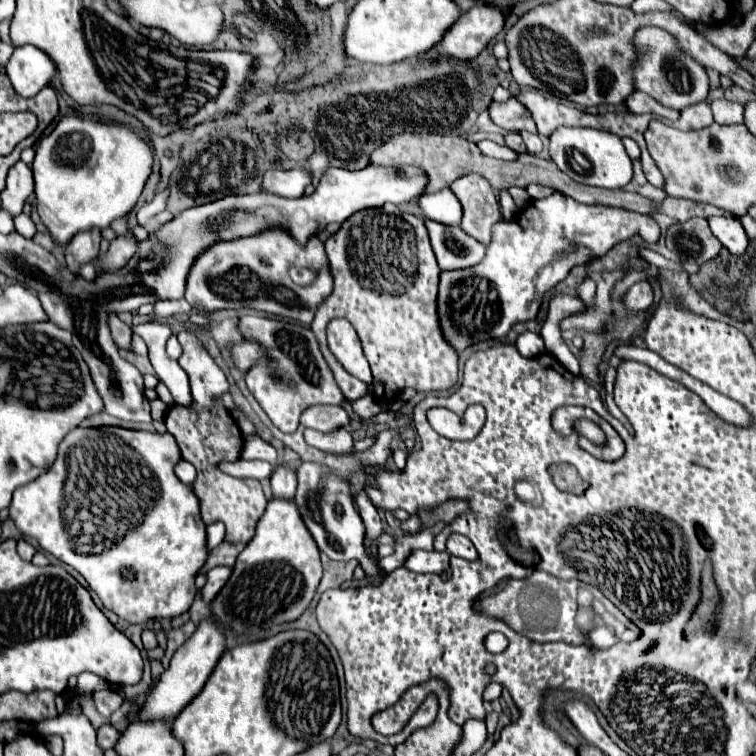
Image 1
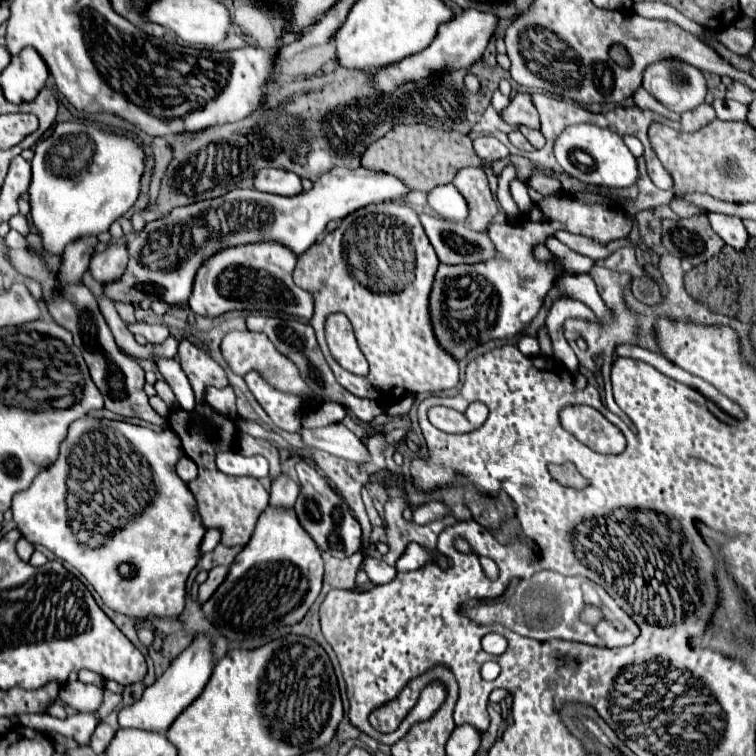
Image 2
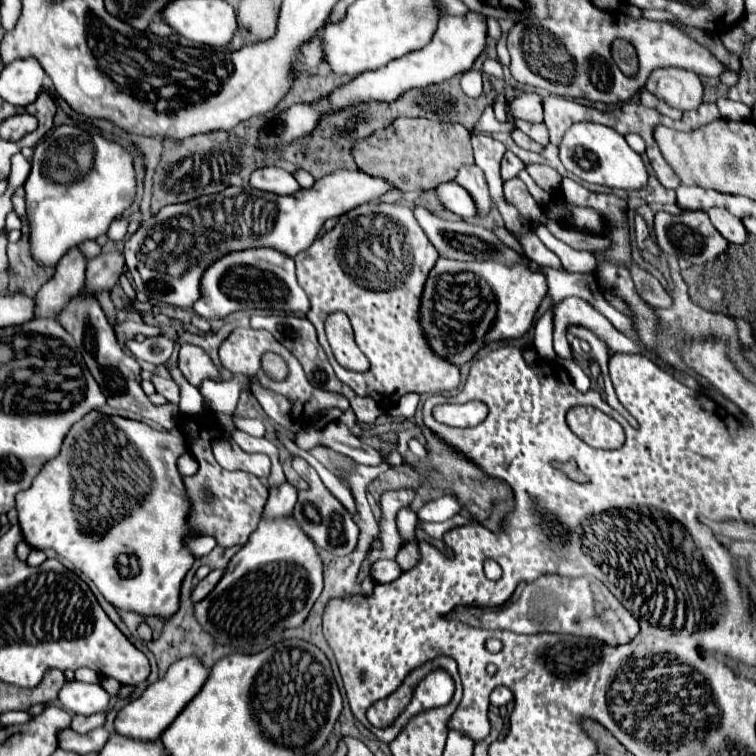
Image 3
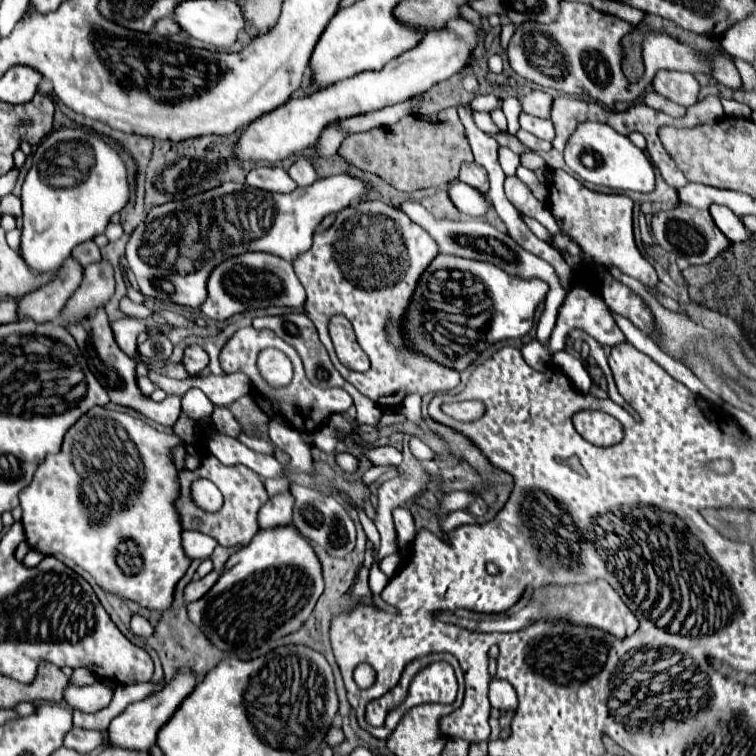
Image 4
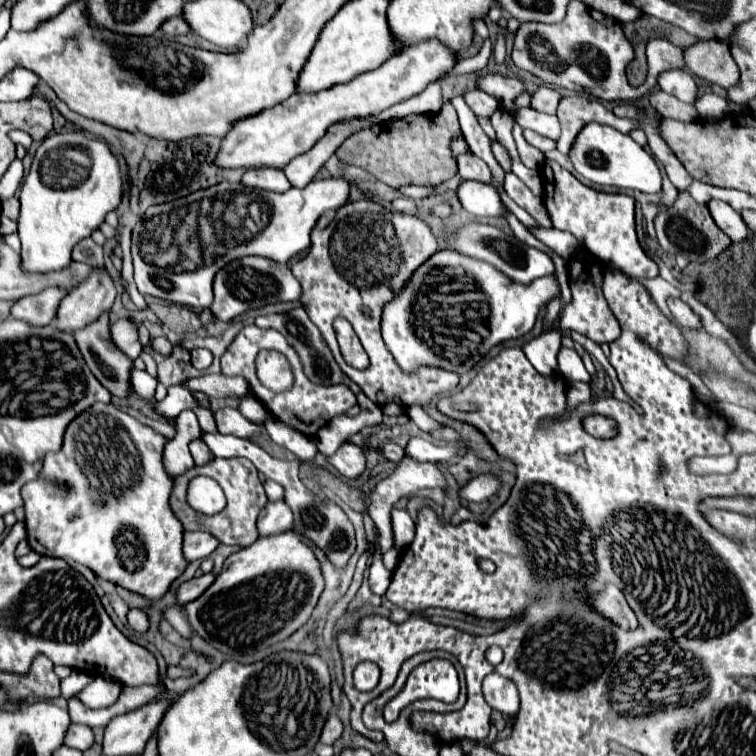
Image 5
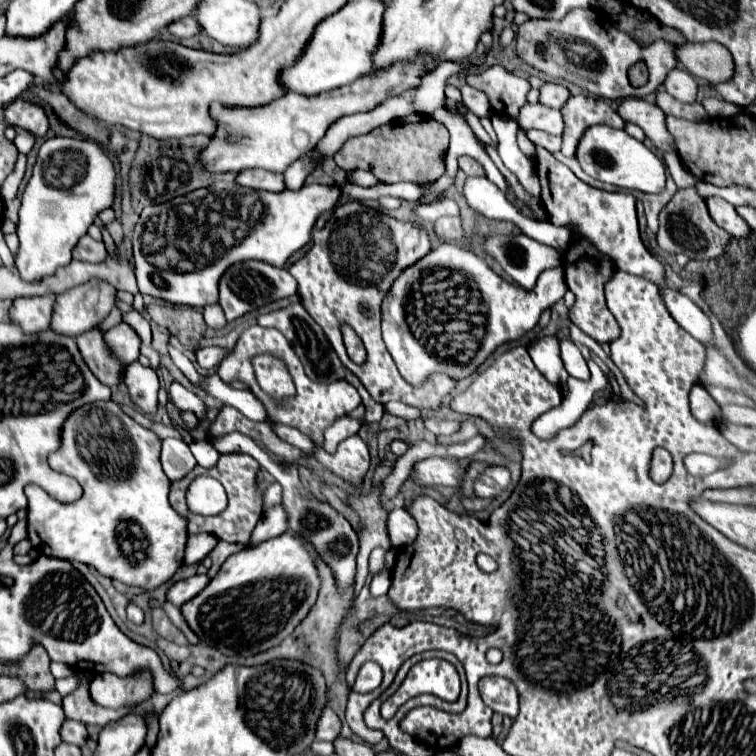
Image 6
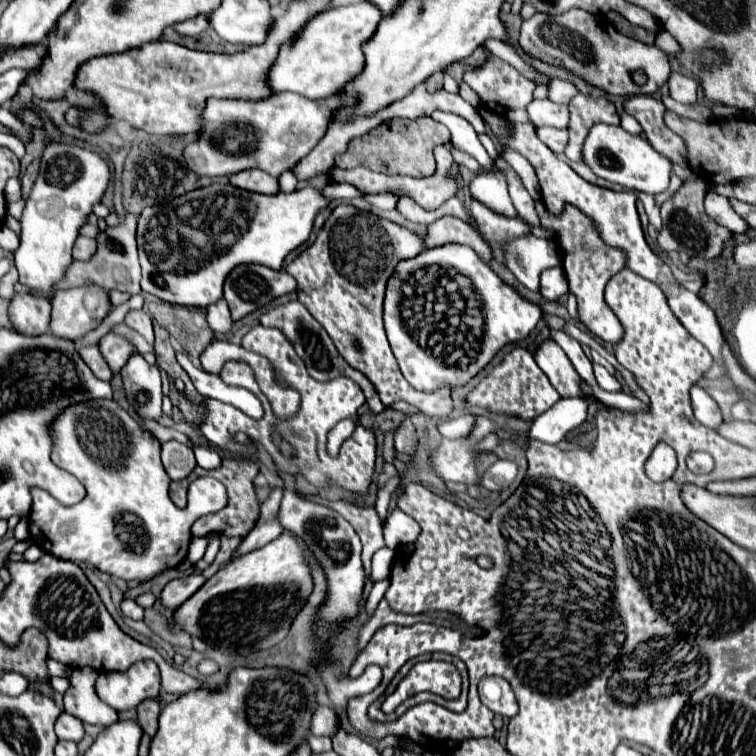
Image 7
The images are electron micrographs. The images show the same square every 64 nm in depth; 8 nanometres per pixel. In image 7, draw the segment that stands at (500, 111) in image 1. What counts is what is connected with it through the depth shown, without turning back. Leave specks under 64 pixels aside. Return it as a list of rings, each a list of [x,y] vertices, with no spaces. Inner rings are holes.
[[[570,80],[550,82],[550,92],[548,92],[550,100],[554,100],[558,104],[568,104],[574,94],[578,94],[578,88],[574,86],[574,82],[570,82]]]

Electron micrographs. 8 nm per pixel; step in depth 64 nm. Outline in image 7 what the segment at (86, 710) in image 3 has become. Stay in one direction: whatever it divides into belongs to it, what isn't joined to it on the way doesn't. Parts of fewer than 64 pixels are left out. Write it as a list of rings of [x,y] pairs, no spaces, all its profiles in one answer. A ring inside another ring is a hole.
[[[152,660],[136,662],[126,672],[102,672],[96,682],[98,696],[114,710],[136,708],[144,698],[156,698],[158,690],[160,672]]]

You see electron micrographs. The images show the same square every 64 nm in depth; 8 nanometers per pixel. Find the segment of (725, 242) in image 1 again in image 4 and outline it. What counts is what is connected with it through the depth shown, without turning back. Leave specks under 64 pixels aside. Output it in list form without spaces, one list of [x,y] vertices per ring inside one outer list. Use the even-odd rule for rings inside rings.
[[[712,204],[709,212],[713,221],[716,222],[716,226],[722,230],[722,234],[724,234],[730,242],[744,242],[744,240],[750,236],[750,232],[748,232],[746,226],[742,224],[742,220],[740,220],[730,208]]]

